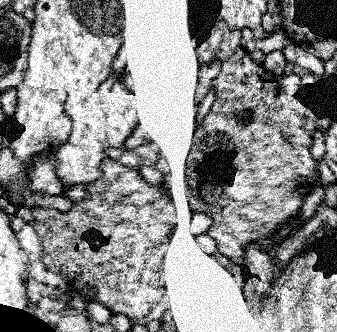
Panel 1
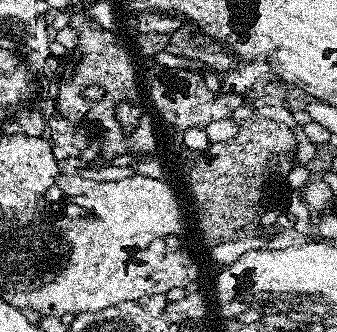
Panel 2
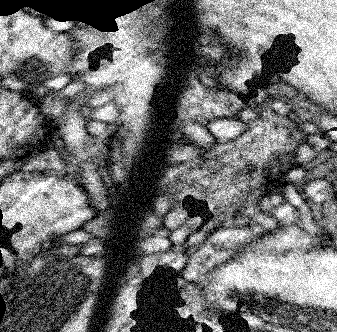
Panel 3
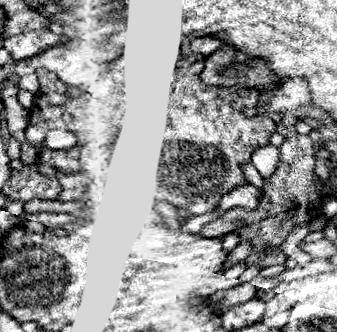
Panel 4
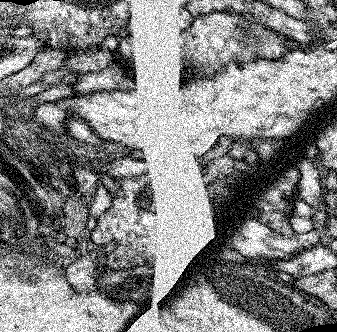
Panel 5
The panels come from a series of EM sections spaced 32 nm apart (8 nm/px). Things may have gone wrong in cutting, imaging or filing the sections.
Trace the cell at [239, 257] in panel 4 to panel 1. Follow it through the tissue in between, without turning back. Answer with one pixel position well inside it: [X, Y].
[0, 72]

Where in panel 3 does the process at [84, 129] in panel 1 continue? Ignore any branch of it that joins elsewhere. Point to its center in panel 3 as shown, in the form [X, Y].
[74, 301]

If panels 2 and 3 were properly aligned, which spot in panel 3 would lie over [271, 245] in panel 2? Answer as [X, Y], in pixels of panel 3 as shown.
[273, 240]

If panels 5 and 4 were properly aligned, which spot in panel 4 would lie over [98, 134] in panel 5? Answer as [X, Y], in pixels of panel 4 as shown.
[220, 241]

